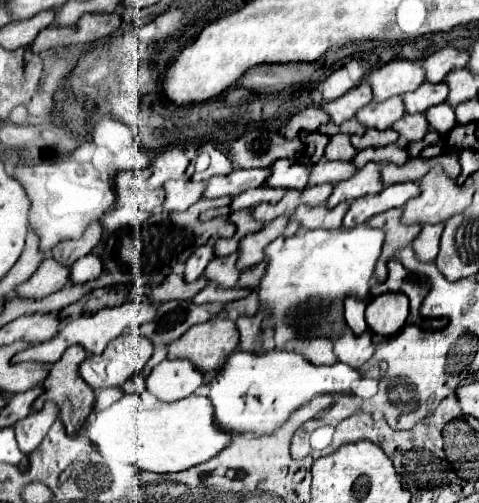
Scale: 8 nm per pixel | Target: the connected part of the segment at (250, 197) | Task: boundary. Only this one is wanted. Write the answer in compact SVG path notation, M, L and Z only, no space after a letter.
M260 186L260 188L252 188L248 192L242 192L240 196L236 196L230 204L230 210L240 210L240 208L254 208L258 204L264 202L278 202L282 196L286 194L286 190L276 190L276 188L268 188L268 186Z

